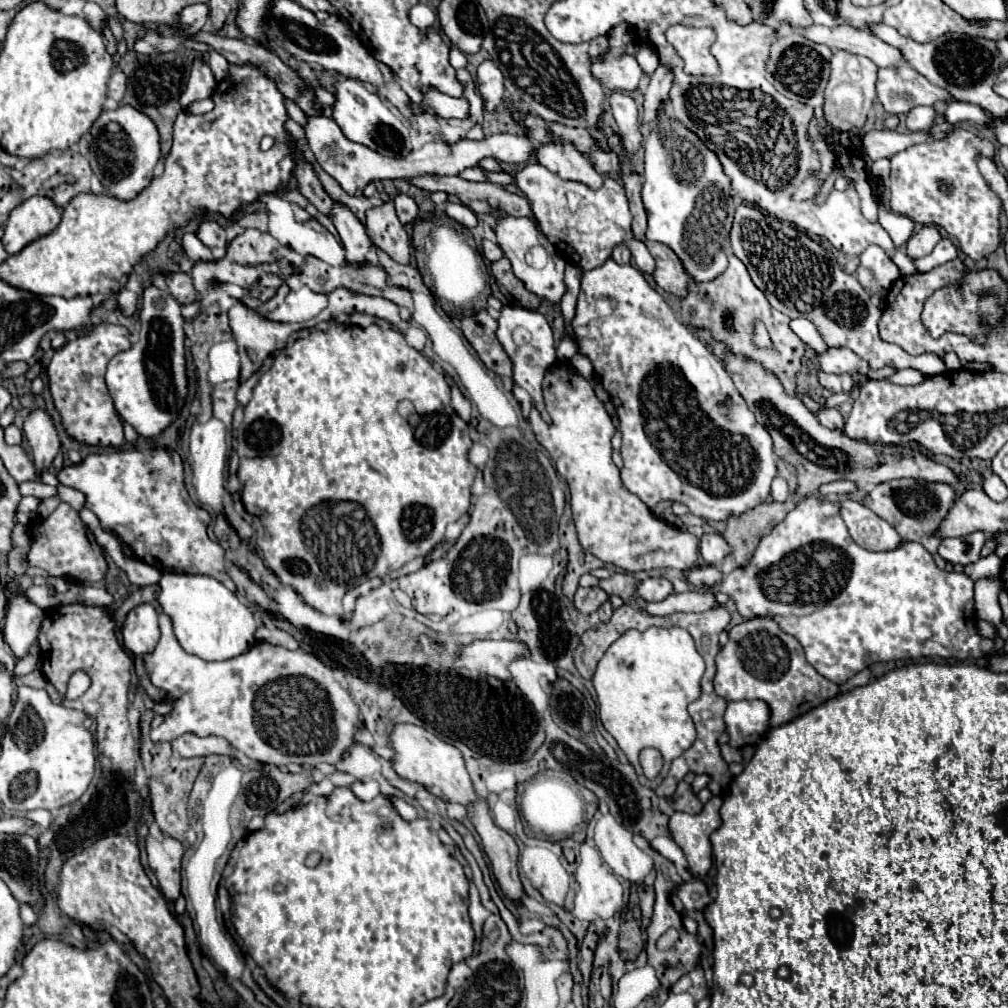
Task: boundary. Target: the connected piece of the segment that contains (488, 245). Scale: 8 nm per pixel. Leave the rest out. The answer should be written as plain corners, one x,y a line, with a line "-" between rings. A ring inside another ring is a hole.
485,239
485,241
483,241
483,255
485,255
489,261
497,261
497,259
503,257
503,251
501,251
501,247
499,247
497,243

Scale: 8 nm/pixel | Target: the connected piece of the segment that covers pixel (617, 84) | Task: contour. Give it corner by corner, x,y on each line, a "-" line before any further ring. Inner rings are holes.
611,51
605,57
595,59
591,67
593,75
603,83
605,89
639,89
641,81
647,77
645,71
637,65
637,59
631,55
613,55

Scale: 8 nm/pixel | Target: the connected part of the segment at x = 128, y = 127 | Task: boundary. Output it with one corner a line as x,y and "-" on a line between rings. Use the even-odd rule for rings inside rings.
131,105
117,107
115,111
103,111
101,117
93,123
91,135
93,135
93,143
91,143
89,163
93,173
99,177
101,185
105,187
105,193
121,201
131,201
145,187
149,187
153,179
153,169
161,153
159,153
157,127
147,115
133,109
-
111,123
115,125
113,131
111,131

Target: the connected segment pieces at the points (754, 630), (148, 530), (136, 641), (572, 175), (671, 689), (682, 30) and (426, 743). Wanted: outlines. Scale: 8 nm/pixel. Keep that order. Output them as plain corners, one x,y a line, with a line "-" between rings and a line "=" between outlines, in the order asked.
755,617
755,619
745,619
739,625
733,625
729,629
729,643
725,649
719,651
717,655
717,675
715,675
715,693
721,695
727,701
739,701
739,699
761,699
767,701
771,707
771,725
783,725
789,723
791,719
807,713
809,709
825,703
827,699
839,695
837,683
821,677
805,659
805,651
801,643
785,633
771,617
=
127,449
127,451
91,455
79,465
63,467
57,473
57,479
61,481
61,485
81,491
85,495
85,507
99,517
101,527
105,531
115,531
133,549
139,561
157,567
161,573
201,573
215,577
219,581
227,579
225,557
223,557
225,551
221,549
219,543
211,541
207,535
211,515
203,507
195,505
185,489
179,453
167,449
155,449
151,457
145,457
137,449
=
151,603
137,605
129,611
121,628
122,645
125,645
128,652
141,657
157,645
161,637
157,619
159,615
=
539,145
537,161
547,167
549,171
557,173
561,179
579,181
589,185
591,189
599,189
603,177
591,167
591,163
575,151
573,145
=
649,627
647,631
629,631
621,635
599,659
593,675
599,719
617,739
629,763
637,769
641,785
655,789
659,783
659,779
647,781
643,777
639,767
641,749
659,749
665,759
665,773
669,763
693,745
697,731
687,713
687,705
701,695
703,673
705,661
697,653
689,631
681,627
=
677,24
667,30
666,38
685,59
685,69
683,69
685,73
715,77
721,71
717,69
717,61
711,54
711,46
716,40
713,29
=
397,723
389,735
389,745
395,751
393,757
393,769
399,777
407,779
407,781
415,781
421,783
425,787
439,787
447,801
455,801
455,803
471,803
475,801
475,791
469,779
469,773
463,765
463,757
461,751
457,747
453,747
451,743
439,739
437,735
429,733
423,727
411,725
411,723

